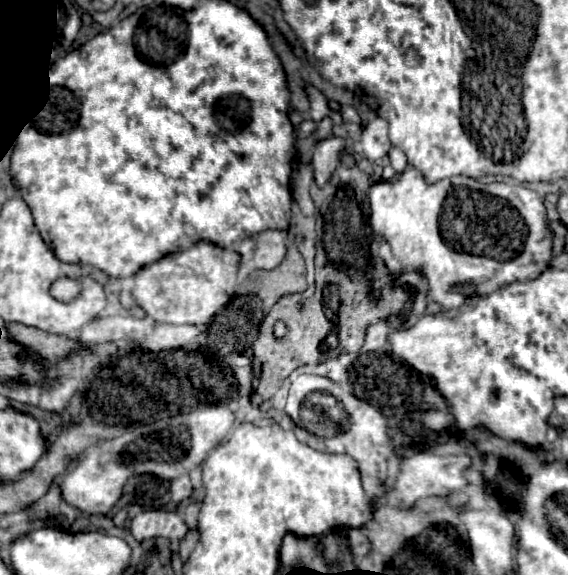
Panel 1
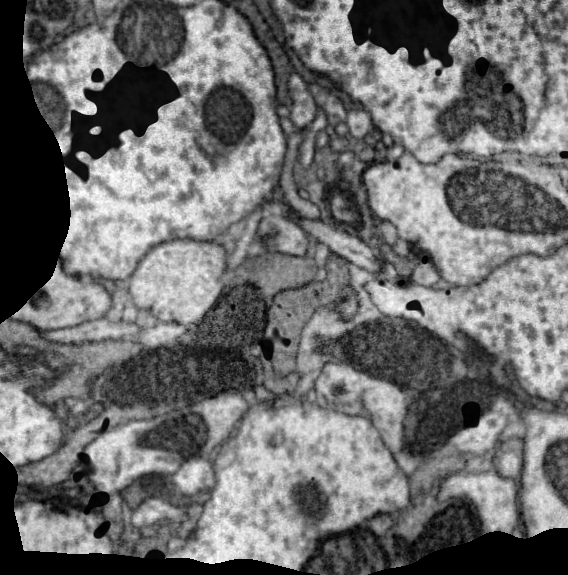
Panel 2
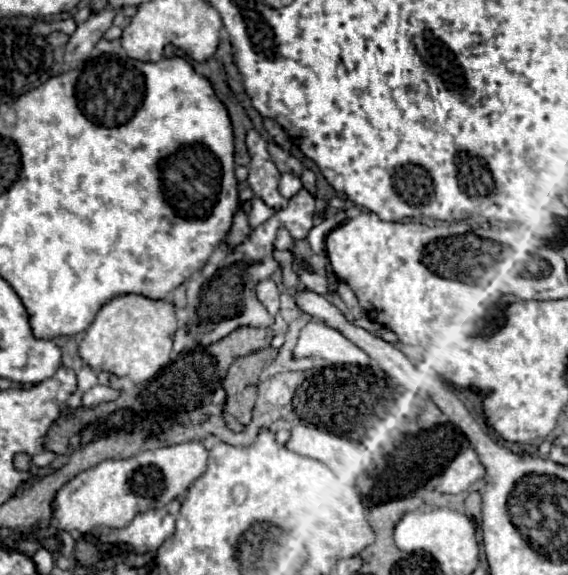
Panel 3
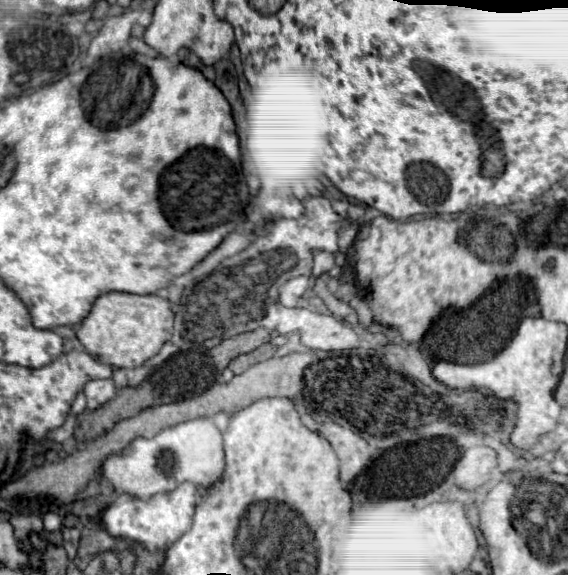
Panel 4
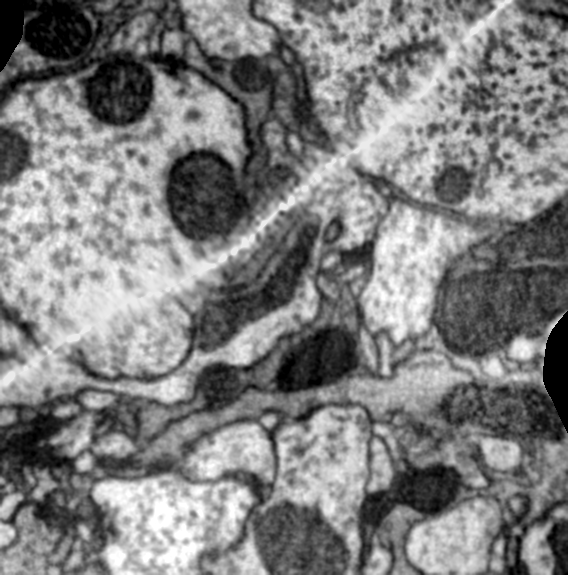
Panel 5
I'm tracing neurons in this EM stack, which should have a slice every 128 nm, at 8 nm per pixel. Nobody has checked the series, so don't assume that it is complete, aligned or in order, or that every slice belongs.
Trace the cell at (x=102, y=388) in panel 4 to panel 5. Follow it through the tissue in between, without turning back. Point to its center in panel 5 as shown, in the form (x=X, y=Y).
(x=96, y=401)

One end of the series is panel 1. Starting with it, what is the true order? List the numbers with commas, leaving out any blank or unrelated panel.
1, 2, 3, 4, 5

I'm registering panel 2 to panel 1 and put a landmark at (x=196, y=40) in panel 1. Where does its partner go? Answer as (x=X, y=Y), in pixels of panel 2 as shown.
(x=191, y=31)

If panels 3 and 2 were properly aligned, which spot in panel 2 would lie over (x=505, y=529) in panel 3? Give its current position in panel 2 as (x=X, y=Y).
(x=541, y=485)

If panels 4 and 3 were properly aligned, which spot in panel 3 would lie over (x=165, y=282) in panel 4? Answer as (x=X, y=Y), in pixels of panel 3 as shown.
(x=163, y=290)

